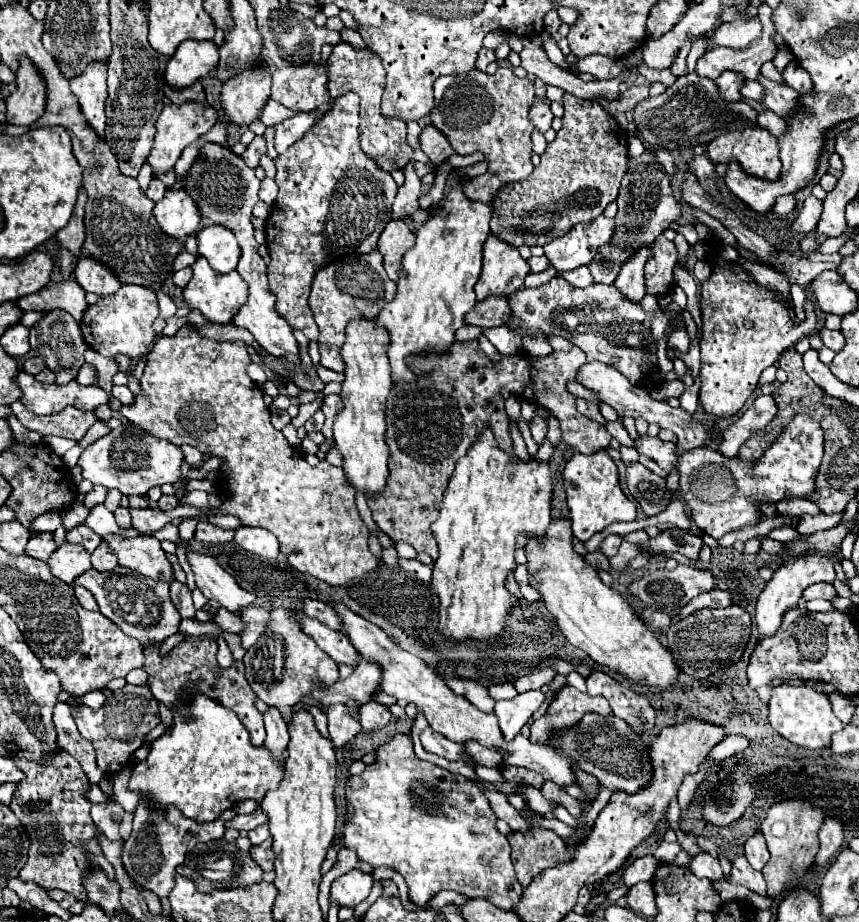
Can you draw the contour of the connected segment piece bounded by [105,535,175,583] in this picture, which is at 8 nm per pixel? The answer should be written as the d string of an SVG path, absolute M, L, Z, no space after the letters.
M109 535L105 537L109 547L119 557L119 565L131 567L143 577L149 577L153 581L175 581L175 571L169 559L165 557L165 551L159 545L159 539L155 537L133 537L123 539Z

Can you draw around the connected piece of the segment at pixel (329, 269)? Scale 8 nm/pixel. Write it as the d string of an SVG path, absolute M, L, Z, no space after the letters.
M379 251L363 253L363 255L349 255L327 263L315 271L315 279L309 293L309 307L313 311L315 323L319 325L319 351L321 351L321 365L333 371L343 373L345 361L341 357L341 347L345 343L345 327L355 317L377 319L379 311L393 301L397 291L397 283L391 281L383 269L383 257Z

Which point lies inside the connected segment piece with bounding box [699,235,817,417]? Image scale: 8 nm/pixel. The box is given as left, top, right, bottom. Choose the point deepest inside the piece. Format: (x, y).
(732, 356)

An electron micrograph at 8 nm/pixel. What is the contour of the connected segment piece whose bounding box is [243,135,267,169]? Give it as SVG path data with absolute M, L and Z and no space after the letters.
M257 135L257 137L251 141L251 145L245 149L243 159L245 159L245 163L249 163L249 167L253 167L253 169L255 169L255 167L259 165L259 157L261 157L265 151L267 151L265 137Z

